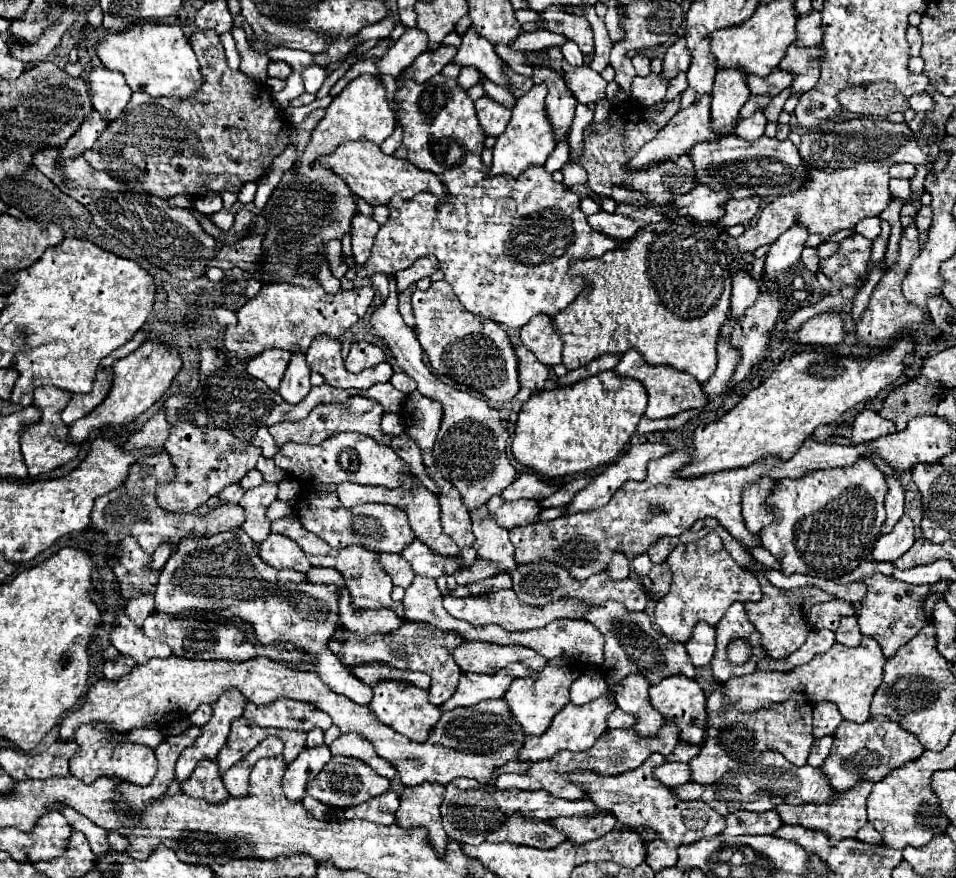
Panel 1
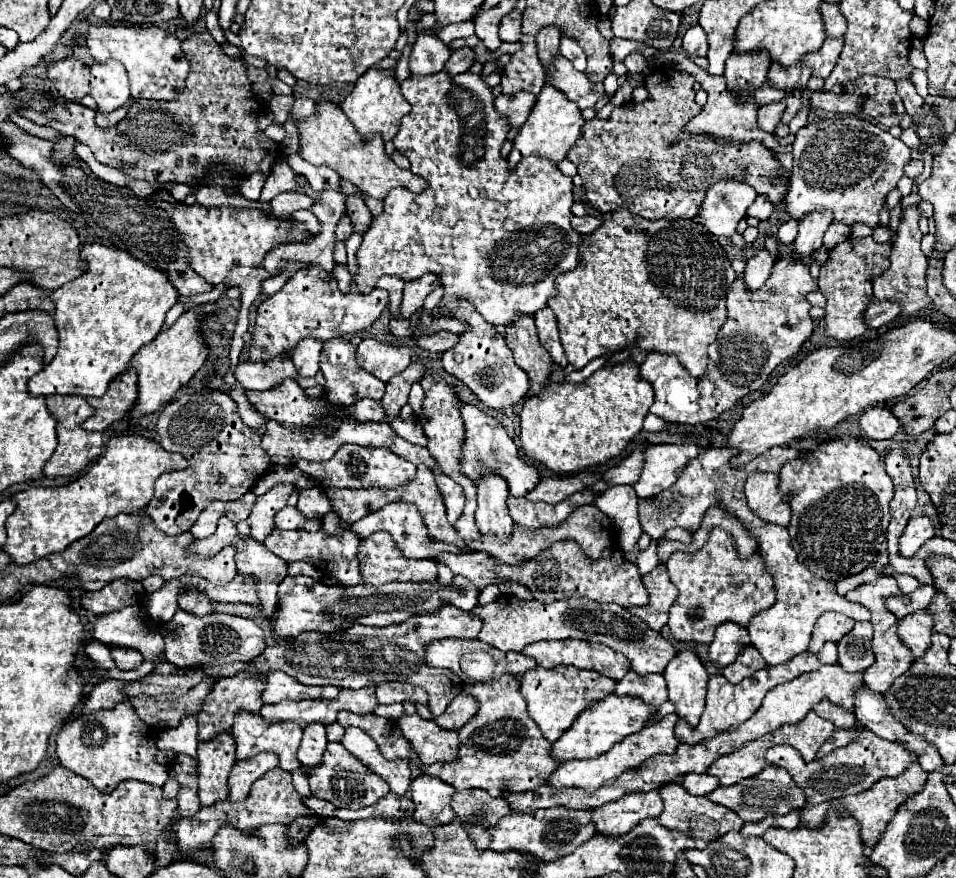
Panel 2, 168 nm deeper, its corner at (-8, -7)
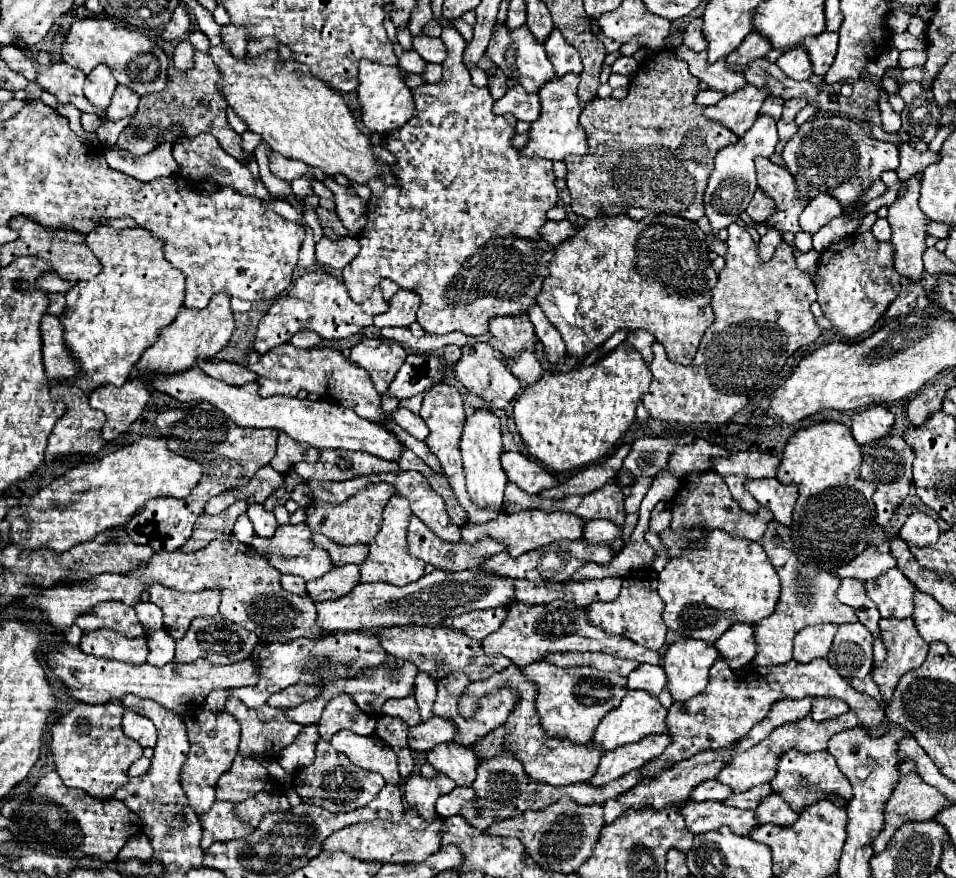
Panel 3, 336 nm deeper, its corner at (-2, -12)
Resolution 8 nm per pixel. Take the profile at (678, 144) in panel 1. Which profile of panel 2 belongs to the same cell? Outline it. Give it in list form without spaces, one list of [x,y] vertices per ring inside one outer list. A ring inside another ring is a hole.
[[[664,52],[660,58],[656,58],[656,62],[658,62],[658,64],[670,64],[670,66],[674,66],[674,68],[678,68],[678,70],[690,72],[690,74],[696,78],[696,82],[708,92],[708,102],[704,104],[702,112],[700,112],[696,118],[692,118],[692,120],[688,122],[686,134],[708,134],[708,136],[712,136],[712,138],[716,138],[716,140],[720,140],[720,142],[732,142],[732,144],[742,144],[742,142],[758,140],[758,142],[766,144],[768,150],[772,150],[772,152],[778,152],[778,154],[786,152],[786,148],[780,146],[778,140],[776,140],[772,134],[766,134],[764,130],[758,130],[758,122],[756,122],[758,104],[756,104],[754,96],[748,96],[744,102],[738,102],[740,94],[738,94],[738,92],[730,92],[730,90],[726,88],[726,78],[714,78],[714,76],[710,76],[708,72],[704,72],[702,68],[698,68],[694,62],[690,62],[688,58],[680,56],[680,54]]]

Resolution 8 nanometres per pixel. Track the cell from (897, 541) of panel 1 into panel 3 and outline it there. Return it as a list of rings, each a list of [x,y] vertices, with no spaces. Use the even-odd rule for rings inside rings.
[[[912,513],[900,529],[900,537],[908,545],[916,545],[916,547],[926,547],[936,543],[938,535],[940,535],[940,527],[926,513]]]

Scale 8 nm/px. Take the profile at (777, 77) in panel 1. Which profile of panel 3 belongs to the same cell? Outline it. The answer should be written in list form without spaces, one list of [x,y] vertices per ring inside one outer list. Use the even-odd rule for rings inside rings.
[[[796,47],[796,51],[782,53],[776,59],[776,65],[782,67],[782,71],[794,81],[804,81],[804,79],[810,79],[812,75],[812,65],[804,47]]]

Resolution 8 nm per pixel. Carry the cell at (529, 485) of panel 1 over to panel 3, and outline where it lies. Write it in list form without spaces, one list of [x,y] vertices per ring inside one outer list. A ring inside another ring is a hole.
[[[630,445],[618,447],[610,457],[606,457],[606,461],[578,471],[566,483],[560,483],[560,485],[556,485],[548,491],[544,489],[540,493],[540,497],[544,497],[544,499],[564,499],[568,495],[588,495],[590,491],[600,489],[602,485],[606,485],[610,479],[614,479],[618,475],[622,461],[628,455],[628,451],[630,451]]]

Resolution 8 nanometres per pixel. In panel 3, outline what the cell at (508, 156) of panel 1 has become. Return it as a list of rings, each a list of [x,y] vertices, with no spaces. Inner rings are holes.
[[[564,75],[560,79],[552,79],[548,81],[540,91],[540,117],[530,125],[528,131],[528,143],[524,145],[524,149],[520,151],[524,157],[544,157],[550,161],[564,161],[566,155],[586,155],[588,147],[586,147],[586,133],[578,123],[580,111],[582,111],[582,103],[576,95],[576,87],[578,87],[578,75]]]

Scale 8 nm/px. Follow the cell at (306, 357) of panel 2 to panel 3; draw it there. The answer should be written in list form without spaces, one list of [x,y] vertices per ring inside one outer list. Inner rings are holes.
[[[300,331],[300,333],[294,335],[294,339],[290,343],[298,349],[314,349],[314,347],[320,345],[320,341],[322,339],[314,331]]]

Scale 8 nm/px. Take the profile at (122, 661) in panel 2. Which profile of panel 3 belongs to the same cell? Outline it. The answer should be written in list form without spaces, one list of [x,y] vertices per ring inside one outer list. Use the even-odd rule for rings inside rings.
[[[96,631],[96,635],[84,633],[80,649],[94,657],[114,659],[130,665],[142,665],[148,655],[146,639],[124,639],[114,631]]]

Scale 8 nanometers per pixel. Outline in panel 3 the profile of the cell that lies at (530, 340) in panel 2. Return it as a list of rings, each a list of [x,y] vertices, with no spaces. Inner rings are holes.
[[[518,315],[516,319],[492,319],[490,333],[498,339],[498,351],[506,361],[516,359],[526,349],[532,349],[538,343],[528,315]]]

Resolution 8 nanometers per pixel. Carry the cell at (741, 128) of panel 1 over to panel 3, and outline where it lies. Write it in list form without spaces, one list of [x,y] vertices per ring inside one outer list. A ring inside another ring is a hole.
[[[768,95],[766,101],[764,101],[764,105],[762,105],[762,109],[760,109],[760,115],[768,115],[774,121],[778,121],[780,115],[782,115],[782,105],[784,105],[784,99]]]

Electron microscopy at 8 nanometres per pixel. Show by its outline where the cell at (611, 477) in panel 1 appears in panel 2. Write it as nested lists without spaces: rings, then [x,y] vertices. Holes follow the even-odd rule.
[[[658,444],[646,448],[646,462],[640,480],[634,484],[638,498],[654,498],[670,488],[678,472],[704,448],[698,444]]]

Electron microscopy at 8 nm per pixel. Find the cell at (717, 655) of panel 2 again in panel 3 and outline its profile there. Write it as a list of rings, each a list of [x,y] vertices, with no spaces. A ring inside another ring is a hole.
[[[736,623],[730,629],[726,629],[722,637],[714,643],[714,647],[720,653],[720,659],[724,659],[732,671],[746,667],[754,659],[756,647],[754,647],[752,635],[754,635],[752,625]]]

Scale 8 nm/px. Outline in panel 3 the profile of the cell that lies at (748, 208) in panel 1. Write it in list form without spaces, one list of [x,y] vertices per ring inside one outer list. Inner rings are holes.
[[[758,189],[756,195],[754,195],[754,199],[752,199],[752,203],[748,205],[746,213],[748,213],[756,223],[766,223],[768,215],[772,215],[772,211],[774,211],[772,199],[768,199],[768,197]]]

